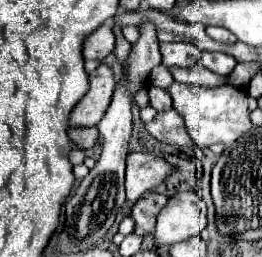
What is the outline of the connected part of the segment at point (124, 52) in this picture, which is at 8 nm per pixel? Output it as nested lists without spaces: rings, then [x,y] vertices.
[[[113,26],[113,32],[115,32],[115,38],[117,38],[117,44],[115,44],[115,56],[117,56],[117,58],[123,62],[123,66],[125,66],[125,60],[127,60],[127,56],[129,56],[131,44],[123,38],[119,26]]]

